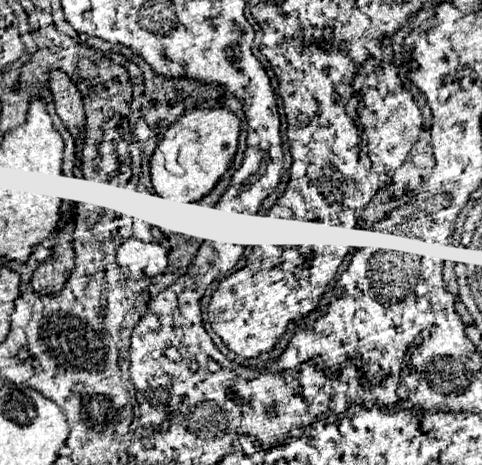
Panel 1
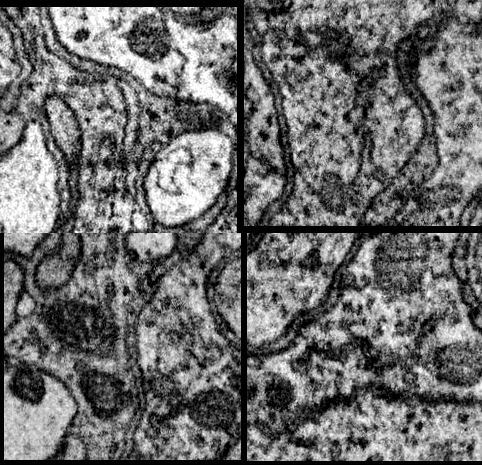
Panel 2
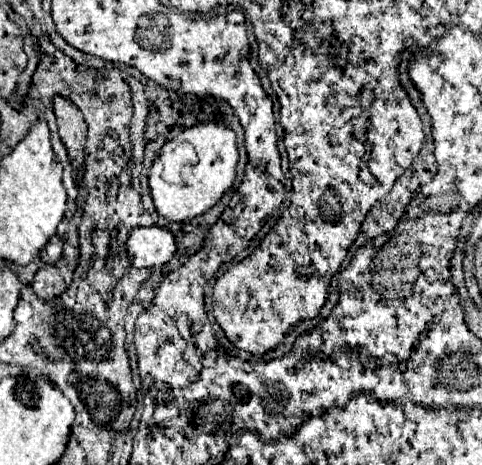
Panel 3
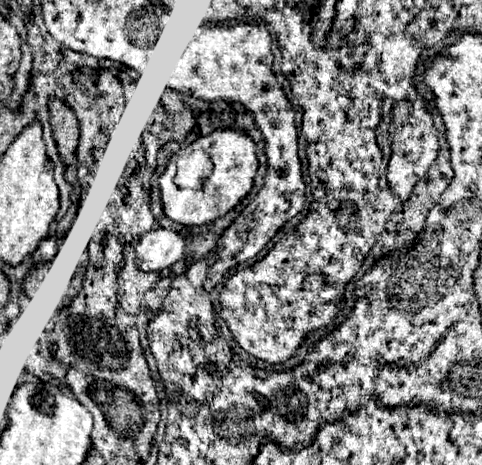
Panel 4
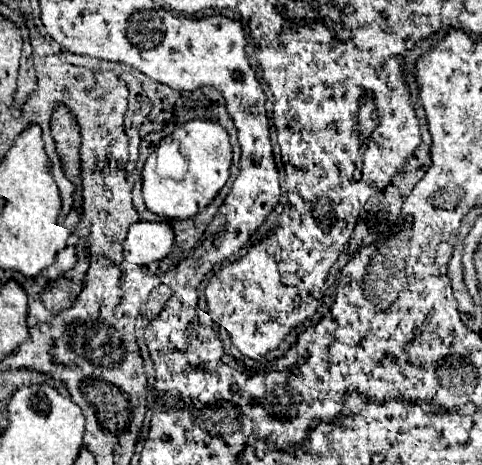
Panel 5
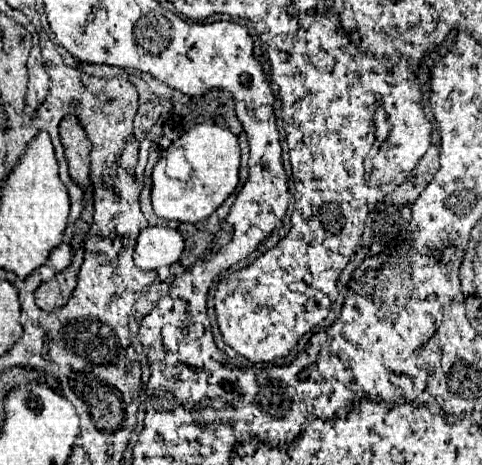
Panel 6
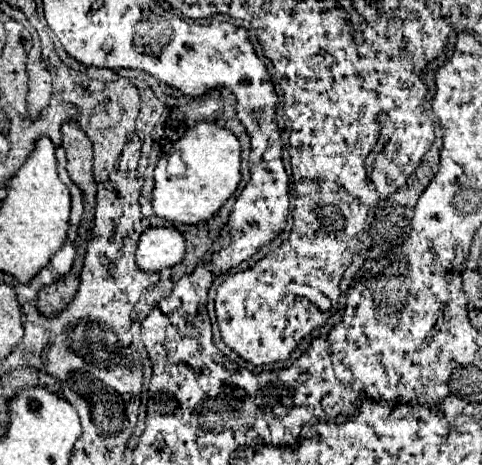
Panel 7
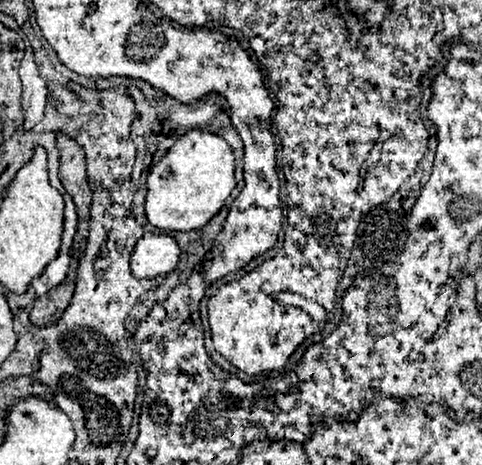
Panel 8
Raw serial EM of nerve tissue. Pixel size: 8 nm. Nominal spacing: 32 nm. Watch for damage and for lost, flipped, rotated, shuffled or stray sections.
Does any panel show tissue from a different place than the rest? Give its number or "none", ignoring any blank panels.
none

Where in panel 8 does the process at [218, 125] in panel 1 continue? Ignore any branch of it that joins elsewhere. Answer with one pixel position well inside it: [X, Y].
[189, 188]

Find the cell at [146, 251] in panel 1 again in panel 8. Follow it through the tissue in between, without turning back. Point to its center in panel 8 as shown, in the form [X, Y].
[156, 256]

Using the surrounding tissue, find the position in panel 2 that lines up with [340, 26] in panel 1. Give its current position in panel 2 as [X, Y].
[340, 36]

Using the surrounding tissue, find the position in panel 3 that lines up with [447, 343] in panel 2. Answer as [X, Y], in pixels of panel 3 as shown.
[442, 348]

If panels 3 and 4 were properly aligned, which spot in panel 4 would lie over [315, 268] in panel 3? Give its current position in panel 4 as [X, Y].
[328, 273]

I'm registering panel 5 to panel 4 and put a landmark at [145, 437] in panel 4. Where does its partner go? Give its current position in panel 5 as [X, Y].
[130, 432]

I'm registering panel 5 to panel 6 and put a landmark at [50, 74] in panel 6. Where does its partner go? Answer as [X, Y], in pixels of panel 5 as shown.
[42, 70]

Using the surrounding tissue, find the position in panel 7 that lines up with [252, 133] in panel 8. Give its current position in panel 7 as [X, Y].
[259, 126]

